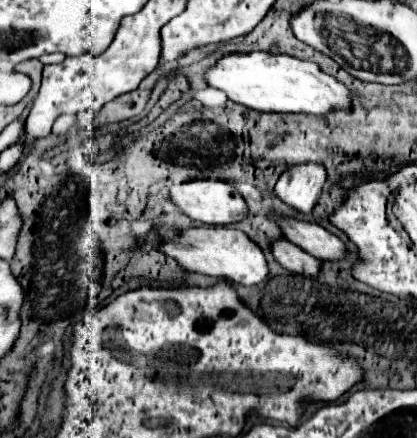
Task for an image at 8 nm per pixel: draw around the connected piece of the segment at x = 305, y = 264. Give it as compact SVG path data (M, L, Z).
M288 240L274 242L272 252L274 252L274 258L290 272L306 274L306 276L318 276L320 274L322 262Z

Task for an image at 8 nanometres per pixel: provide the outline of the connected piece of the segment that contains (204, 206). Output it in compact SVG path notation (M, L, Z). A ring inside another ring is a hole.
M192 180L192 182L184 182L184 184L174 184L168 188L172 202L192 220L204 222L204 224L234 224L240 222L244 218L248 218L248 206L246 200L242 198L242 194L230 184L230 182L222 182L222 180Z

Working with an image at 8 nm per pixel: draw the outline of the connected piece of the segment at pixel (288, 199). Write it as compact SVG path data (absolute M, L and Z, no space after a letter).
M300 164L288 168L276 182L274 190L276 196L296 212L312 214L320 200L324 182L326 170L320 164Z

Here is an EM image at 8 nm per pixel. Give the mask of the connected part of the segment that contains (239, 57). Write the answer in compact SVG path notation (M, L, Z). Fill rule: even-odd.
M248 52L228 54L206 72L206 82L228 94L232 102L260 110L260 112L294 112L326 116L336 110L352 108L352 90L326 74L316 62L300 60L286 54Z

